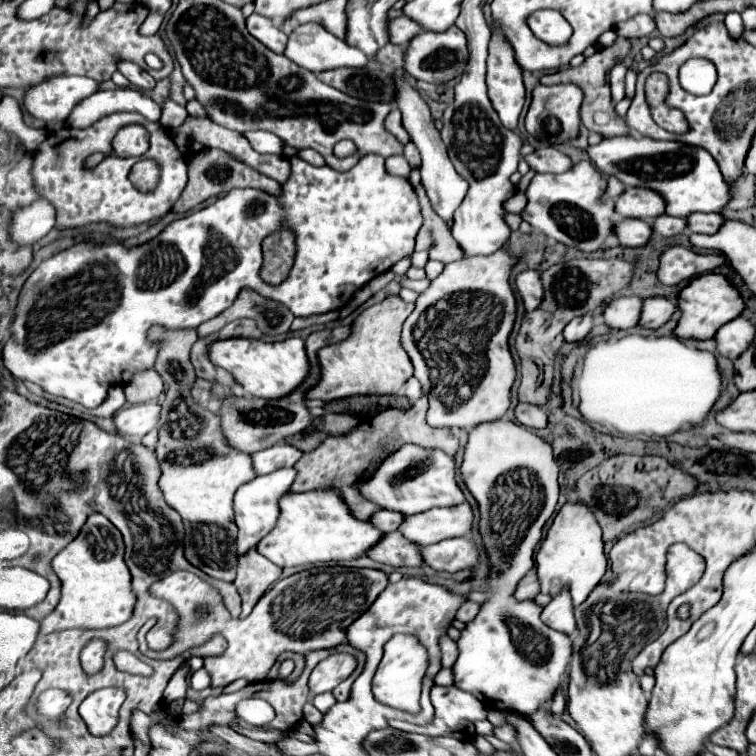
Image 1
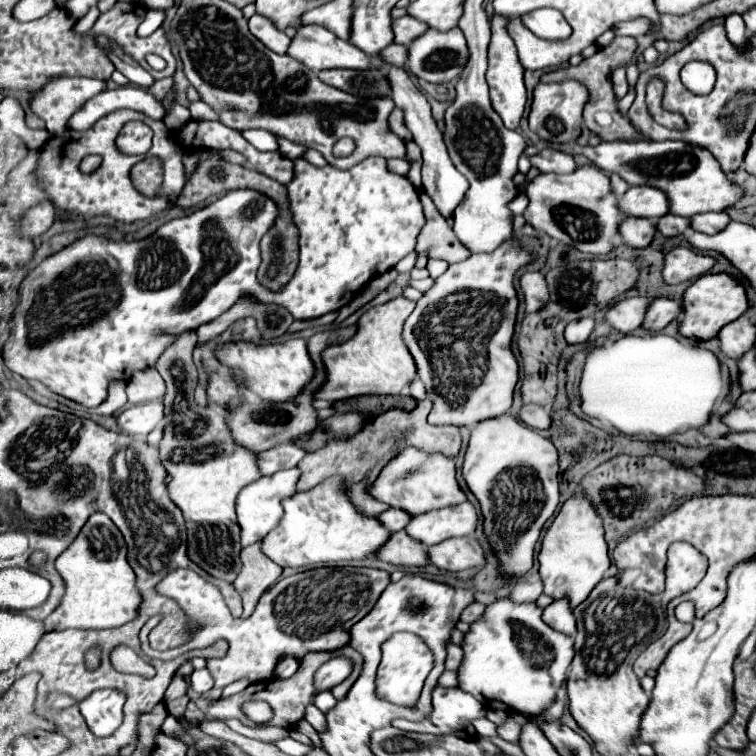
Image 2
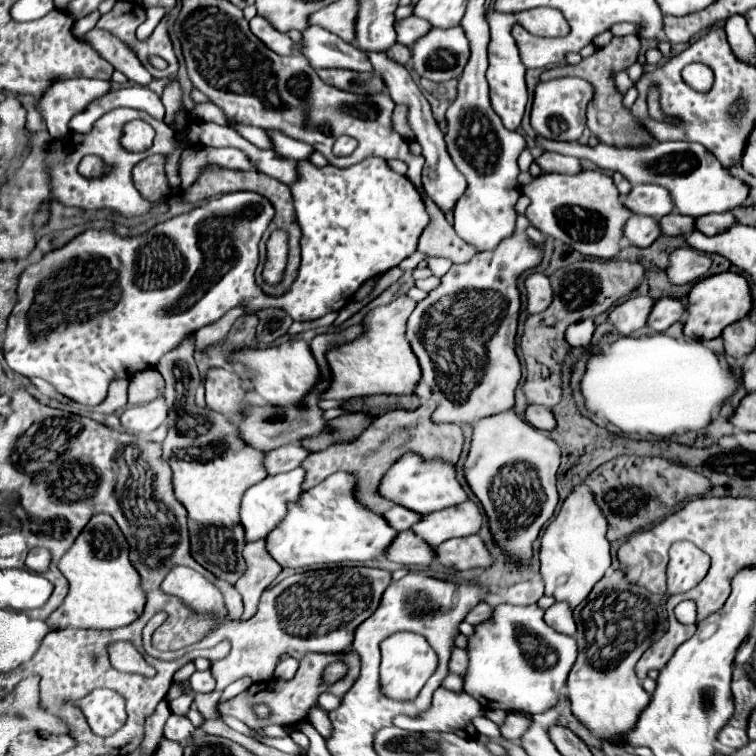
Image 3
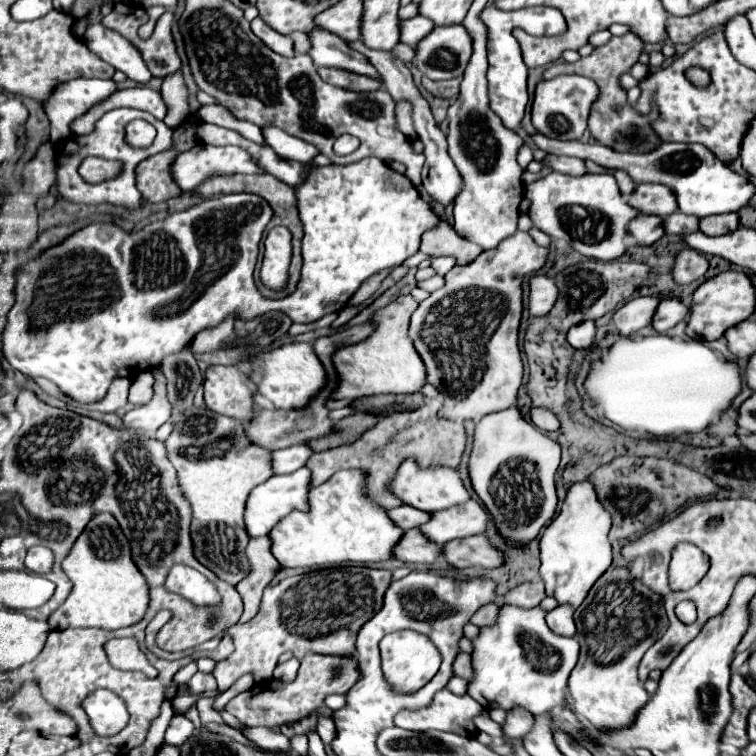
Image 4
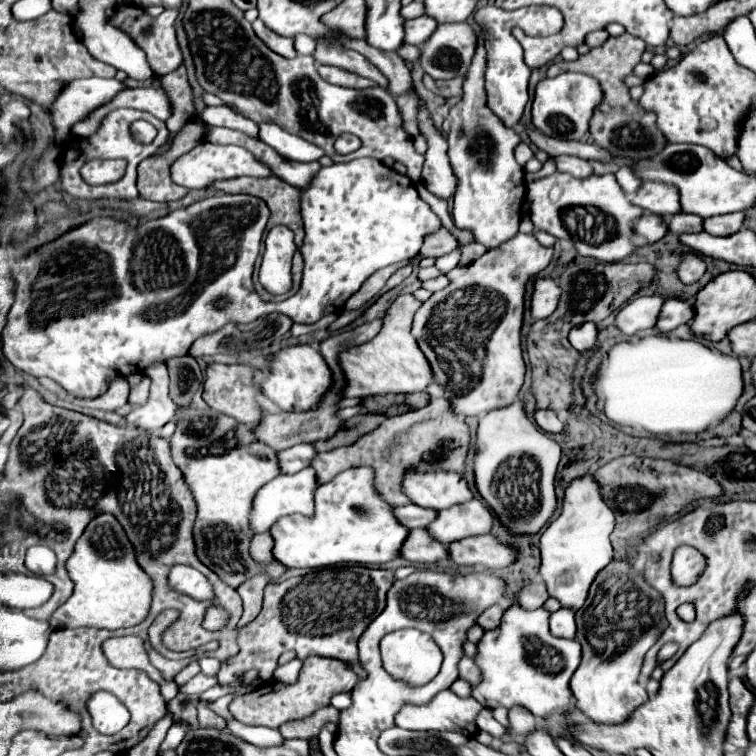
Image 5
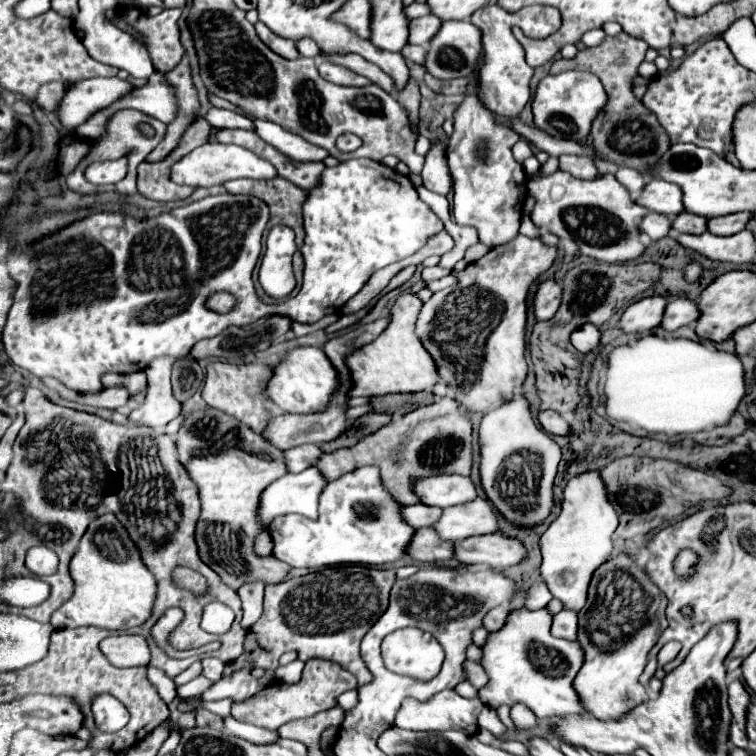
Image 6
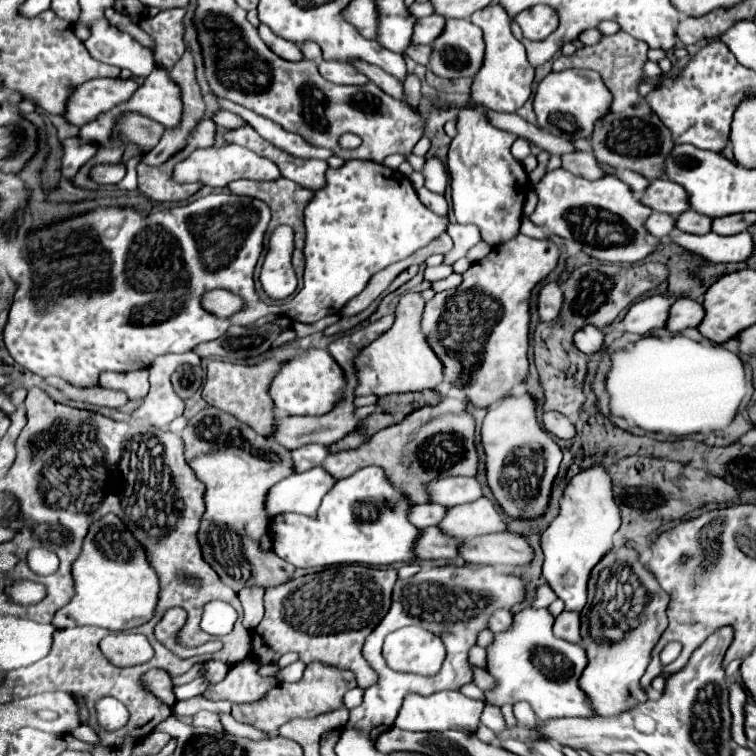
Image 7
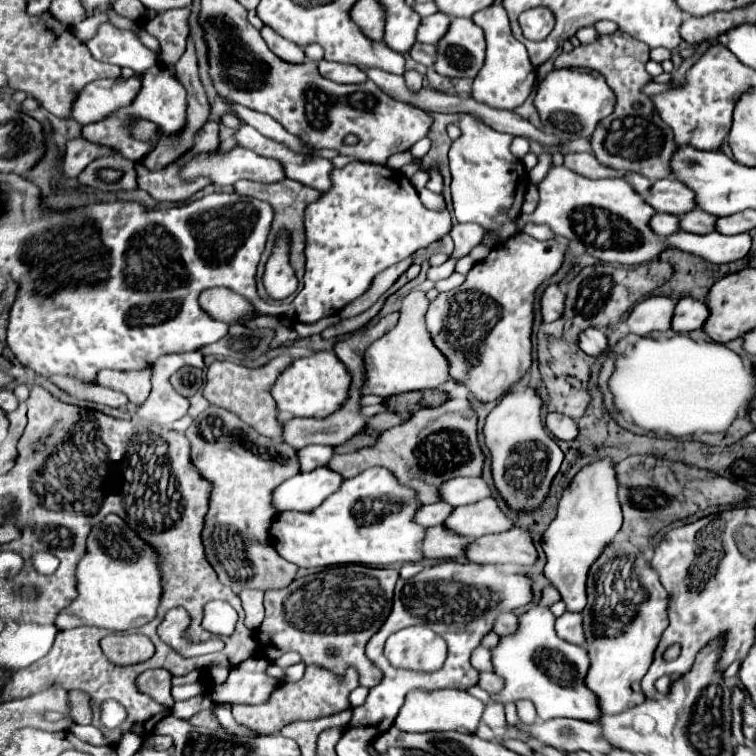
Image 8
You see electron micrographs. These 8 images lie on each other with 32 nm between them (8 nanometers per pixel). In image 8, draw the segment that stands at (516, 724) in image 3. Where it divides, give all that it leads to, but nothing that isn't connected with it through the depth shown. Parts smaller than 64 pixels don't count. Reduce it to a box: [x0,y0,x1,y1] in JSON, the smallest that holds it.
[516,700,536,724]

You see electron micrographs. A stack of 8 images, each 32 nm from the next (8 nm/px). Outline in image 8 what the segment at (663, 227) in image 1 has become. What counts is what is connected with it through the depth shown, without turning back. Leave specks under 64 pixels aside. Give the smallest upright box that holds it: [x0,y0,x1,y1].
[680,210,716,234]

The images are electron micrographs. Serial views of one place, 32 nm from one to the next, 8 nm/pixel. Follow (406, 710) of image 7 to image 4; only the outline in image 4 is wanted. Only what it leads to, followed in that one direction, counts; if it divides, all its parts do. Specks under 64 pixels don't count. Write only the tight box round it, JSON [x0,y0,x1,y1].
[394,688,482,736]

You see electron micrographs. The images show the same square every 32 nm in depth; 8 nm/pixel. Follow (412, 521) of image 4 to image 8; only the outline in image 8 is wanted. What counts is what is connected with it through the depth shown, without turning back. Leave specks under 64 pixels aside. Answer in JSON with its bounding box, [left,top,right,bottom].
[414,504,452,528]

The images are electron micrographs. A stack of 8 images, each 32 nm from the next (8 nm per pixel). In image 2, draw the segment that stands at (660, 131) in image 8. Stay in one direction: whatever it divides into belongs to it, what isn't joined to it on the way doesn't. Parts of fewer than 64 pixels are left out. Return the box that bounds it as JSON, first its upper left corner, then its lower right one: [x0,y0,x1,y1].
[540,36,636,140]

